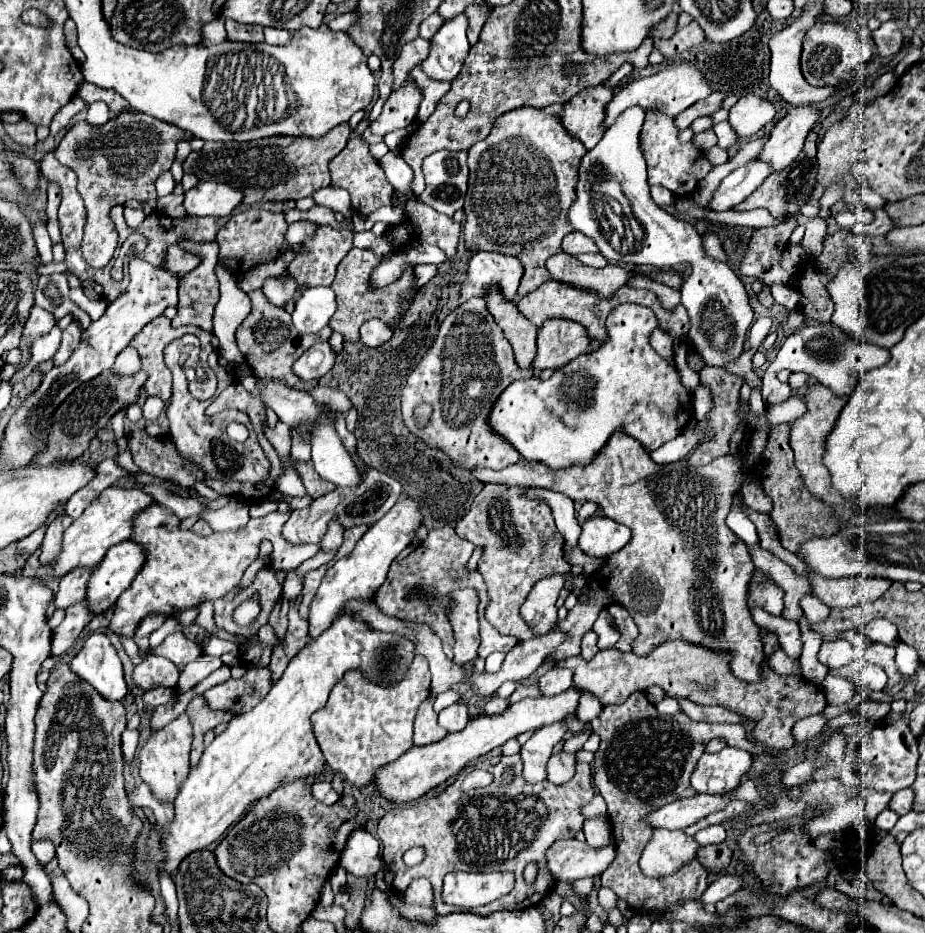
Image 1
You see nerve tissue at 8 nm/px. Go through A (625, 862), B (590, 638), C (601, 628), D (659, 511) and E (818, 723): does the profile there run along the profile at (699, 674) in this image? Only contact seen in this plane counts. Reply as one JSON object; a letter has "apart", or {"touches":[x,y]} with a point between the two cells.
{"A":{"touches":[625,700]},"B":{"touches":[588,659]},"C":{"touches":[607,648]},"D":{"touches":[709,649]},"E":{"touches":[797,721]}}

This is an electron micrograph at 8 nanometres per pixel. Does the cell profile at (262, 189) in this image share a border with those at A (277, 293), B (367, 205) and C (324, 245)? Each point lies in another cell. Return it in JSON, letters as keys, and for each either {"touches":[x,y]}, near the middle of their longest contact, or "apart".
{"A":"apart","B":{"touches":[332,159]},"C":"apart"}

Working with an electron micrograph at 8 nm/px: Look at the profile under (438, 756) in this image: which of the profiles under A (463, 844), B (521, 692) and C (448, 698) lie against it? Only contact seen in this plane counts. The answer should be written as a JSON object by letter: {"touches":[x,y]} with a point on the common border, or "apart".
{"A":{"touches":[412,801]},"B":{"touches":[524,697]},"C":"apart"}

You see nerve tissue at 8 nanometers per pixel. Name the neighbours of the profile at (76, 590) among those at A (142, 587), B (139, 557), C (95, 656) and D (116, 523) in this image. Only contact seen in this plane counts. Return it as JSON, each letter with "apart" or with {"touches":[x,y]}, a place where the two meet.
{"A":"apart","B":{"touches":[87,583]},"C":"apart","D":{"touches":[75,568]}}

